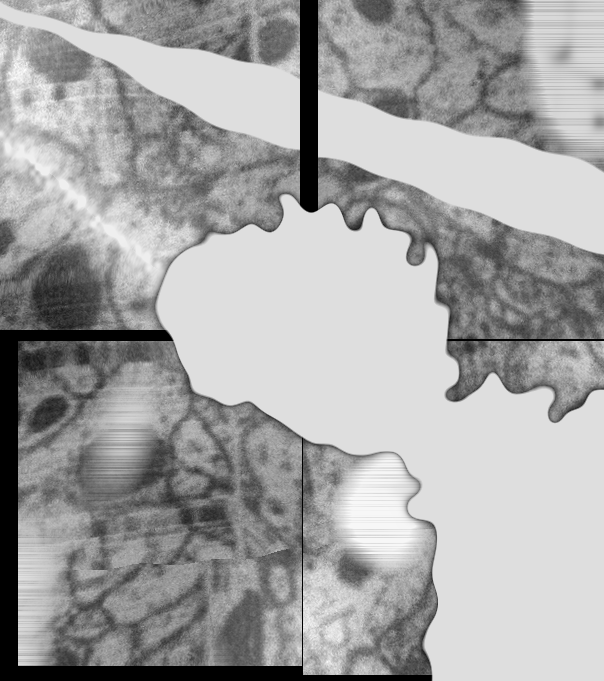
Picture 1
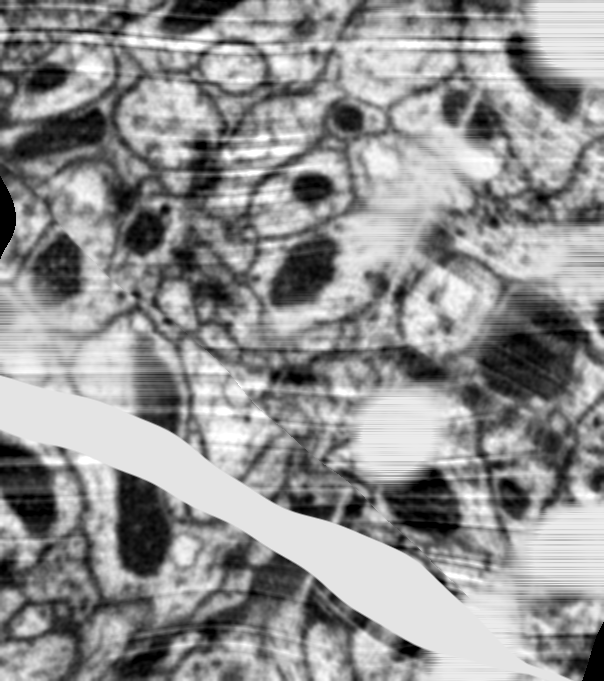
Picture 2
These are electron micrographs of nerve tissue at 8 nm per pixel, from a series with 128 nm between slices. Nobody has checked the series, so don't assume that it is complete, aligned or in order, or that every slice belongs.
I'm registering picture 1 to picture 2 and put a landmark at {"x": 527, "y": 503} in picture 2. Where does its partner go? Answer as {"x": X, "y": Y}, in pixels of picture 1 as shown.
{"x": 30, "y": 415}

